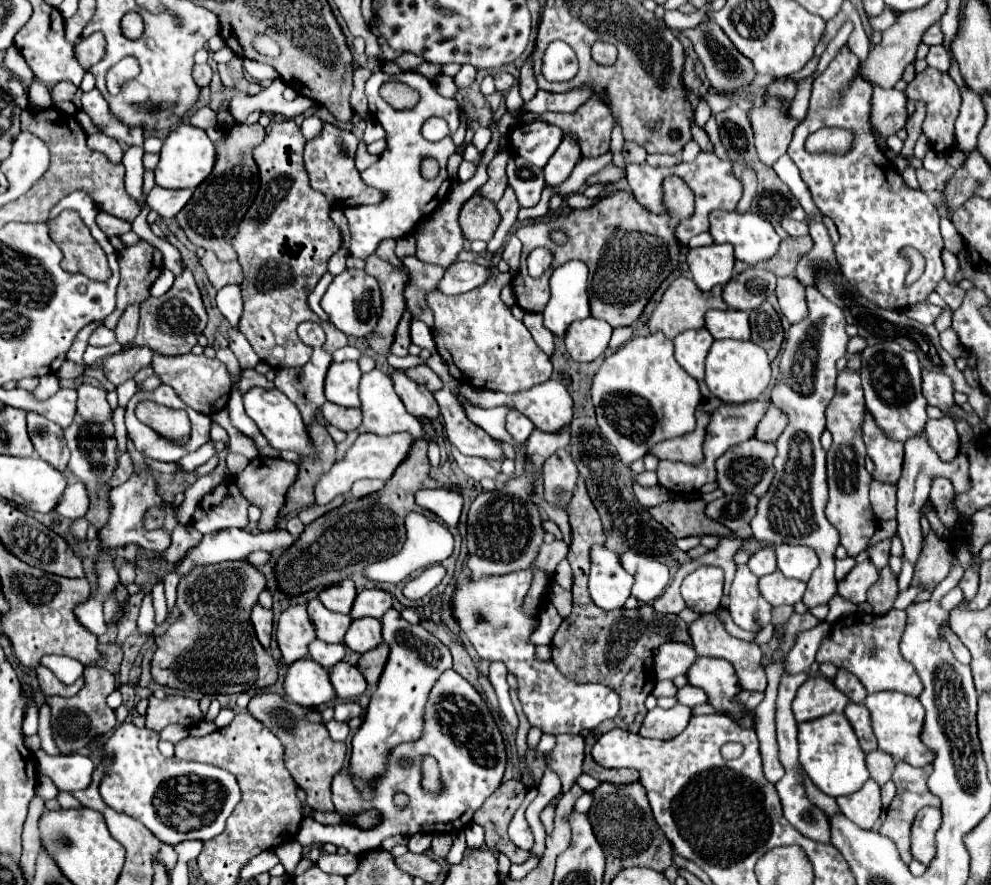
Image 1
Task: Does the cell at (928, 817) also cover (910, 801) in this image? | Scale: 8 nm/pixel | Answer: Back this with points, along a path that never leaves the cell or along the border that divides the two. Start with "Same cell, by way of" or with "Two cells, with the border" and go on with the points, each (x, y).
Two cells, with the border (914, 859), (910, 849), (910, 831), (913, 822), (915, 821), (915, 816), (923, 808), (940, 807)

